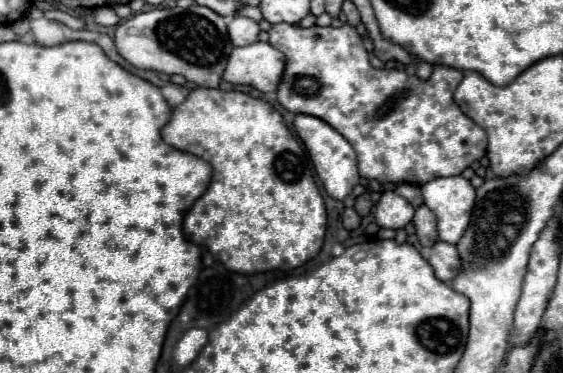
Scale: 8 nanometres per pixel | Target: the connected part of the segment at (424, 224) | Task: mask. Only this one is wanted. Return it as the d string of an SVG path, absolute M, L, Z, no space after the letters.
M424 204L416 208L416 214L414 214L412 222L414 222L414 228L416 228L418 242L422 246L432 246L438 240L438 236L436 236L436 218Z

